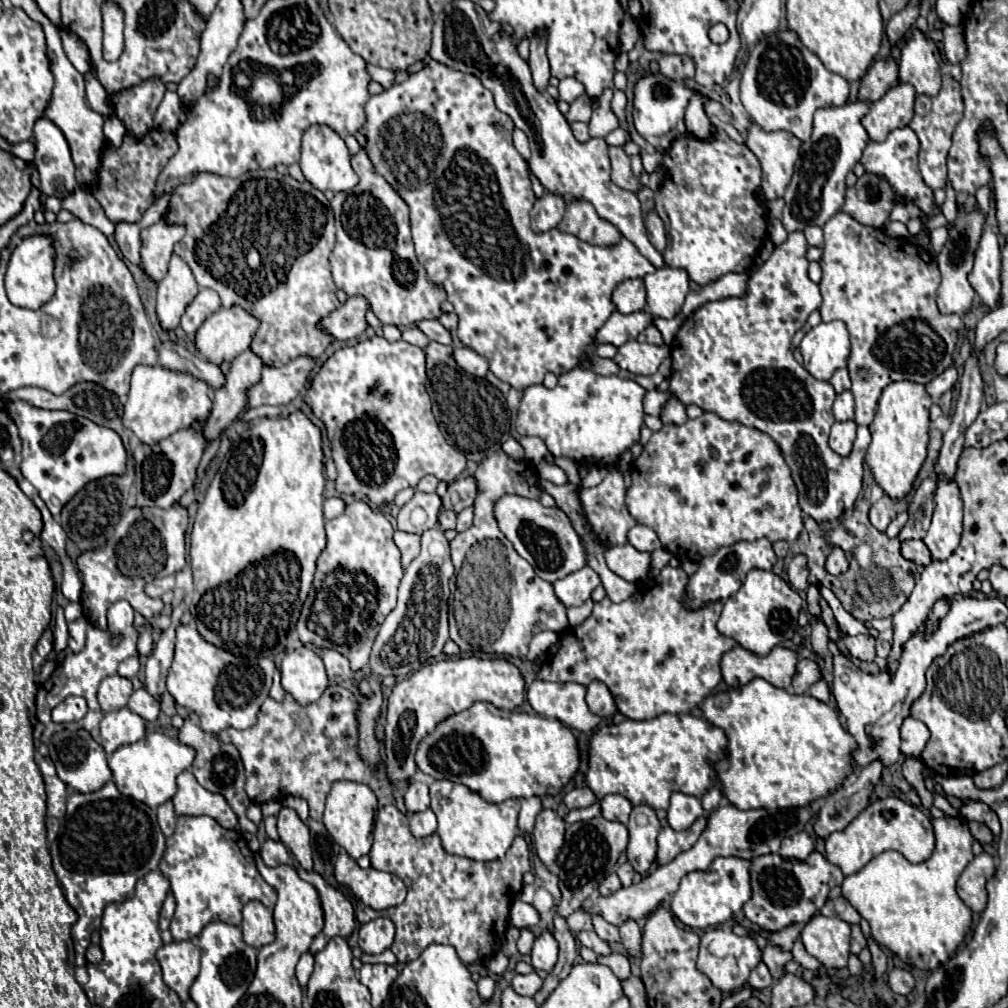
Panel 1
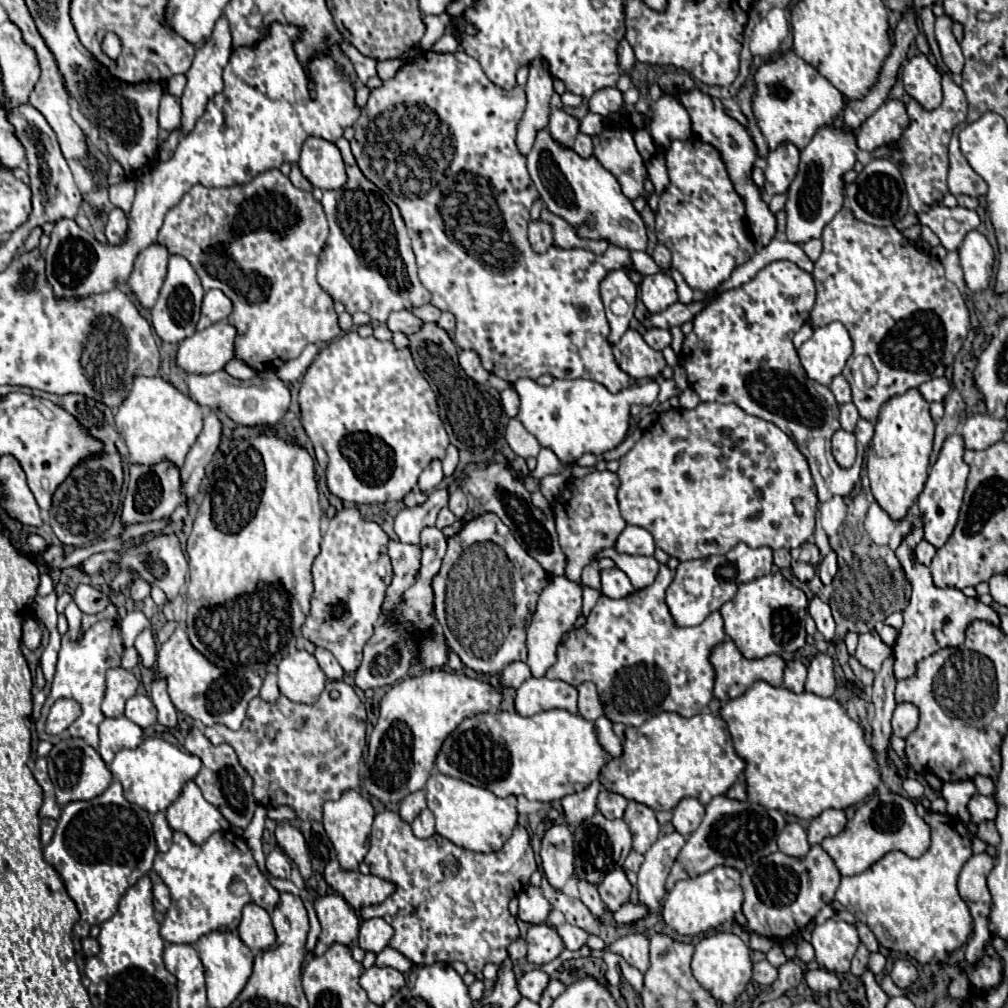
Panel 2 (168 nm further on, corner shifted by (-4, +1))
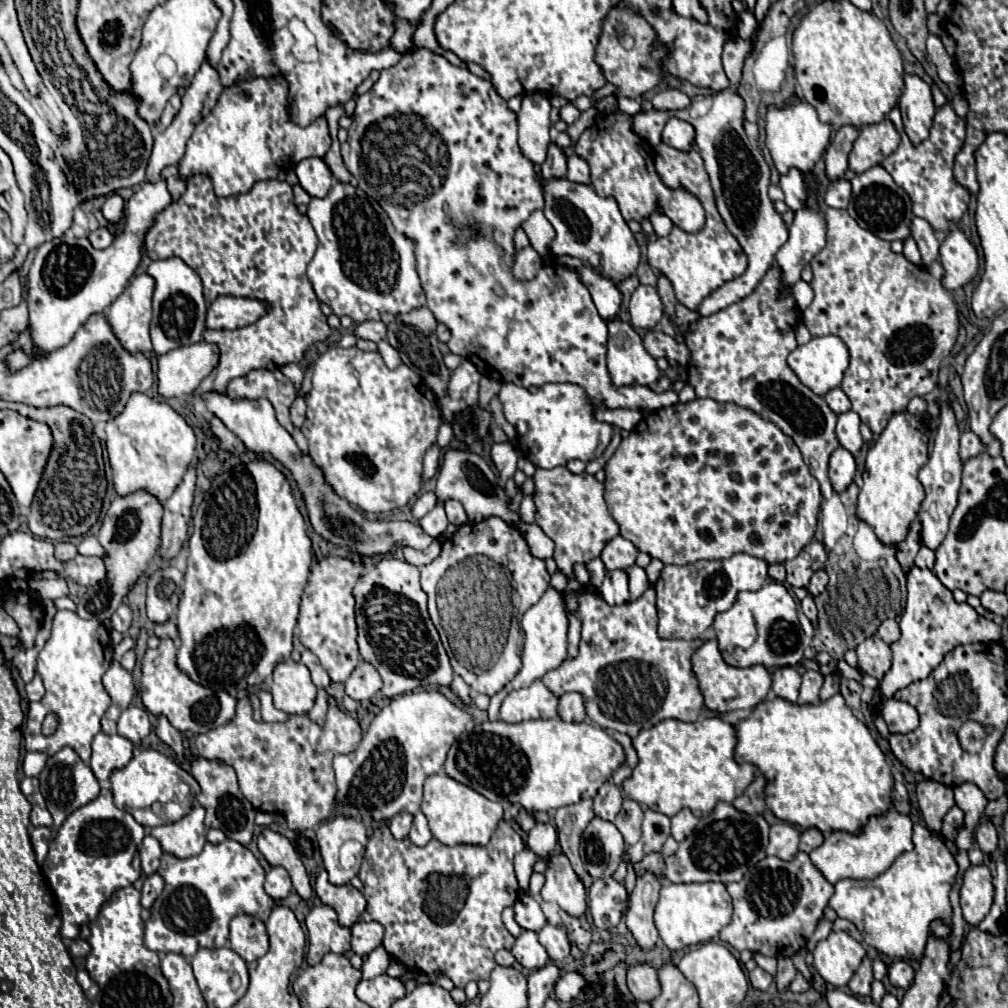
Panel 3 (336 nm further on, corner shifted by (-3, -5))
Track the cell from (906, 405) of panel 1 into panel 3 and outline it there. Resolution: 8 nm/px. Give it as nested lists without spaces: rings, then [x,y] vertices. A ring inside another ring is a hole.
[[[907,410],[895,412],[887,424],[887,428],[881,432],[877,442],[869,448],[865,472],[863,472],[863,488],[859,492],[857,502],[857,516],[865,520],[869,526],[873,526],[875,534],[885,544],[899,544],[909,532],[911,522],[915,520],[919,506],[923,502],[923,486],[917,480],[919,470],[927,462],[927,444],[929,444],[929,432],[927,426]]]

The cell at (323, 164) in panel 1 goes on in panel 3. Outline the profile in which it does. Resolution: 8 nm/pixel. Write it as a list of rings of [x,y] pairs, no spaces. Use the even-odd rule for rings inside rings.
[[[305,158],[295,166],[299,184],[315,198],[325,198],[333,186],[333,172],[323,158]]]

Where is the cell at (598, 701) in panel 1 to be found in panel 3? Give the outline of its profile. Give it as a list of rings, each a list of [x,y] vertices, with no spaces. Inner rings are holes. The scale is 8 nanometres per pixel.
[[[569,692],[559,698],[559,718],[565,722],[585,722],[585,700],[579,692]]]

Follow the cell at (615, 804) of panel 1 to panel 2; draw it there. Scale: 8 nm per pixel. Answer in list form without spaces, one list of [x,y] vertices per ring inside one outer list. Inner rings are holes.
[[[606,788],[600,790],[598,794],[598,810],[606,816],[606,818],[622,818],[624,810],[626,810],[628,800],[616,792],[610,792]]]

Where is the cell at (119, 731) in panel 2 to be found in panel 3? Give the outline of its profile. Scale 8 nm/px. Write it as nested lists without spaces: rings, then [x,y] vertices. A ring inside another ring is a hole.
[[[99,732],[93,740],[93,754],[91,754],[91,770],[99,782],[107,782],[111,772],[123,768],[131,760],[133,744],[121,734],[105,734]]]

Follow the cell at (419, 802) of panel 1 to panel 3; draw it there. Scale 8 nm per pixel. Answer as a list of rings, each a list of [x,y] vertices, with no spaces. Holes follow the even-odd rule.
[[[399,812],[397,816],[393,816],[393,818],[391,818],[391,822],[389,822],[389,828],[391,828],[393,836],[401,840],[401,838],[409,836],[411,824],[413,824],[413,814],[409,814],[409,812]]]

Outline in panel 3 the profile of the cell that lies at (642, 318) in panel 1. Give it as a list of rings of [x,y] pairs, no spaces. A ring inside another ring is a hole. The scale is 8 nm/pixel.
[[[729,40],[723,48],[723,68],[725,74],[731,82],[731,86],[719,94],[713,96],[713,106],[711,110],[701,116],[701,118],[691,118],[689,110],[641,110],[639,114],[635,114],[631,118],[631,128],[633,132],[643,138],[645,142],[649,142],[651,146],[657,146],[661,142],[661,132],[665,122],[671,116],[677,116],[685,122],[689,122],[695,128],[695,144],[701,150],[701,156],[705,160],[705,168],[709,172],[711,178],[711,186],[715,188],[715,198],[717,198],[717,208],[727,224],[727,228],[731,228],[731,234],[739,240],[743,252],[749,258],[749,266],[745,270],[743,276],[723,284],[721,288],[717,288],[715,292],[711,292],[699,306],[697,306],[697,314],[703,316],[711,316],[735,302],[739,302],[741,298],[749,296],[757,284],[761,282],[761,278],[765,276],[765,272],[769,270],[769,266],[773,264],[775,252],[787,242],[787,226],[783,224],[781,216],[775,212],[773,202],[767,196],[767,188],[769,188],[769,168],[765,164],[765,158],[761,154],[761,150],[757,148],[757,144],[751,144],[749,138],[745,136],[743,130],[743,100],[741,96],[735,92],[737,84],[741,80],[741,68],[743,62],[747,58],[747,54],[751,52],[751,42],[747,40]]]

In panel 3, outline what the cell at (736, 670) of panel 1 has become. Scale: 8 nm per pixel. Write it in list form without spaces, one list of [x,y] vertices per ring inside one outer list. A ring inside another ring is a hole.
[[[707,640],[699,652],[695,652],[693,668],[699,680],[699,688],[705,698],[705,706],[715,712],[729,712],[729,710],[739,710],[739,708],[755,708],[759,702],[765,700],[765,696],[771,690],[771,674],[765,666],[751,666],[751,668],[733,668],[729,666],[721,650],[717,646],[717,640]]]

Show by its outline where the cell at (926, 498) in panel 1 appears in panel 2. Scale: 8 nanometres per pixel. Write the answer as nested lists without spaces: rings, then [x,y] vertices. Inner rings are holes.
[[[918,516],[914,520],[912,532],[904,538],[904,542],[896,550],[896,558],[900,560],[904,572],[906,572],[906,578],[912,586],[910,604],[902,612],[904,624],[898,632],[896,644],[892,648],[894,650],[894,676],[896,676],[896,680],[910,678],[916,672],[916,664],[922,658],[928,658],[930,654],[934,654],[936,650],[960,646],[964,642],[964,632],[972,622],[984,620],[984,622],[992,622],[992,626],[998,626],[998,614],[990,606],[982,604],[978,598],[968,598],[956,588],[936,588],[934,586],[928,566],[920,564],[914,556],[914,548],[922,538],[924,538],[922,518]]]

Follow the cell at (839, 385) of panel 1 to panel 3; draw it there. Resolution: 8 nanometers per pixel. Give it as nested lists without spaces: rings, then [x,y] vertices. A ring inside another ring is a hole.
[[[833,388],[825,394],[825,400],[829,404],[829,408],[835,412],[835,414],[843,414],[847,410],[851,410],[851,402],[847,398],[847,394],[841,390],[841,388]]]

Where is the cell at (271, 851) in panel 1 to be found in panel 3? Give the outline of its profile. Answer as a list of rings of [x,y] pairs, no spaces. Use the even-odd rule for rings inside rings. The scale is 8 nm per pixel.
[[[273,866],[265,876],[265,892],[275,900],[287,898],[291,886],[291,878],[287,876],[287,870],[283,866]]]

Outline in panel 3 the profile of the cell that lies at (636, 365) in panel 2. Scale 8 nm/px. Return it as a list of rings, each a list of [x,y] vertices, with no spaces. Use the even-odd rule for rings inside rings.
[[[611,320],[609,326],[609,346],[607,346],[607,368],[615,386],[641,384],[651,386],[659,380],[661,370],[653,356],[643,348],[641,336],[631,324],[623,320]]]

